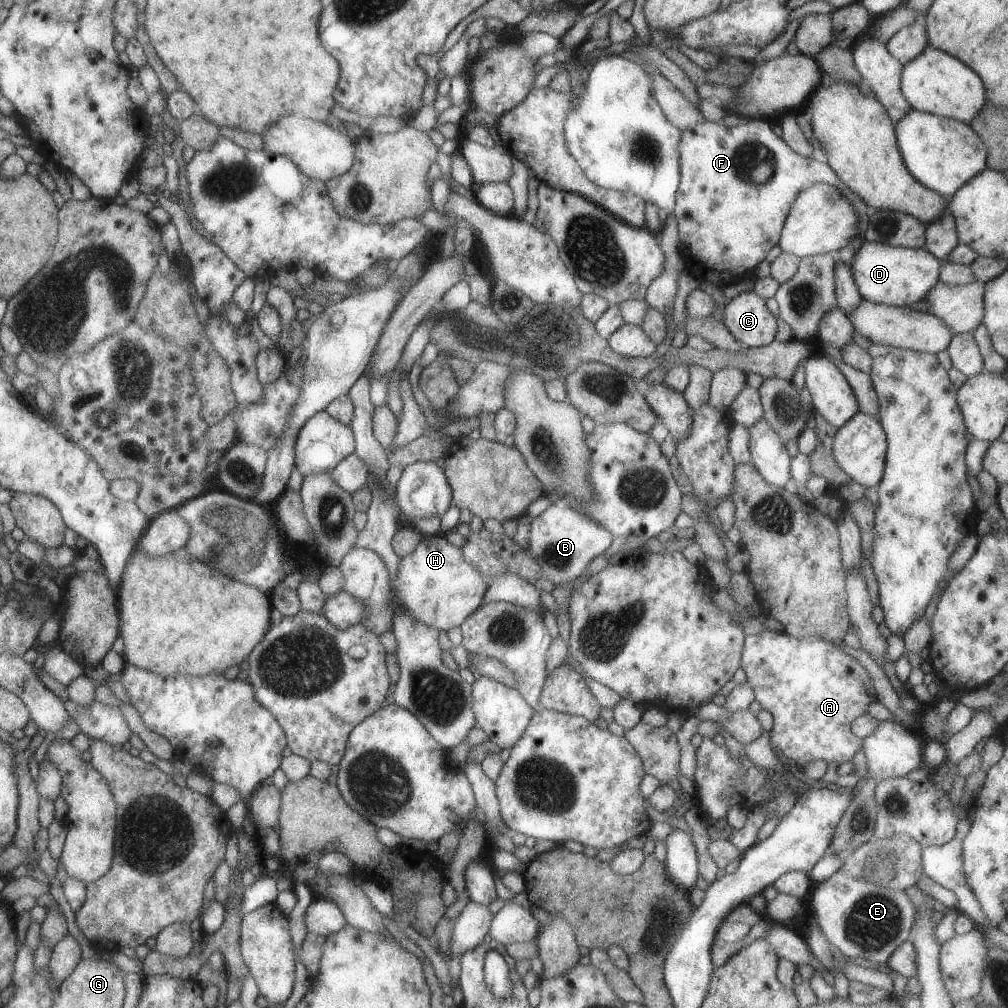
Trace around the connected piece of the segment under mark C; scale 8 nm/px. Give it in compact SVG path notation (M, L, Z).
M753 291L726 302L720 320L731 336L746 348L760 348L774 341L776 318Z

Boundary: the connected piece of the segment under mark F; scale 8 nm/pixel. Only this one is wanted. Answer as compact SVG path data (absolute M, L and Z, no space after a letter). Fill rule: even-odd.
M766 118L748 119L745 124L733 126L732 128L725 127L724 125L714 124L708 121L702 121L680 132L680 140L678 143L678 158L680 169L680 182L678 185L677 193L675 194L674 205L674 220L678 231L678 254L682 259L683 265L691 276L697 280L707 280L719 288L723 288L726 284L739 280L751 270L754 270L758 263L761 263L771 248L778 244L780 238L780 231L783 227L783 222L787 217L788 211L791 209L795 198L799 192L807 189L814 183L823 182L827 185L832 185L840 191L840 194L851 204L854 209L855 215L858 217L857 227L859 234L865 231L868 217L873 209L867 207L837 176L831 171L831 168L825 163L825 160L820 155L815 155L810 158L802 158L795 152L792 152L785 142L779 136L773 134L771 126L769 126Z

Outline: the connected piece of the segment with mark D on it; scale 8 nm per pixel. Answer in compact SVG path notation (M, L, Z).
M863 242L854 253L850 270L859 295L868 302L893 307L910 307L938 284L939 260L924 248L909 249Z

